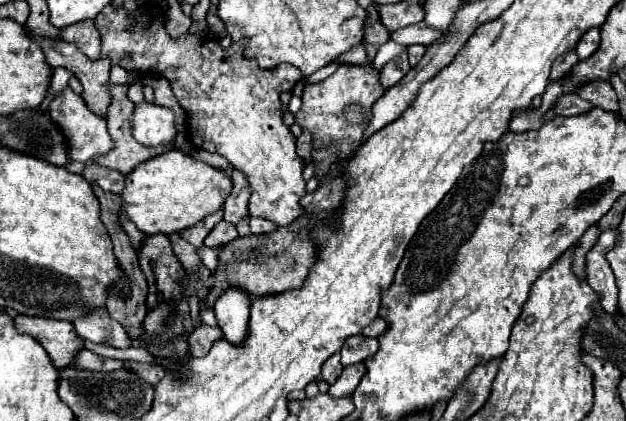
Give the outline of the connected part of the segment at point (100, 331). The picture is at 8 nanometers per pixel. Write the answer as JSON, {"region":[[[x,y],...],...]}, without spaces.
{"region":[[[106,307],[98,311],[92,309],[90,313],[74,319],[74,327],[82,339],[88,339],[92,343],[106,343],[116,349],[126,349],[132,345],[124,327],[108,315]]]}

